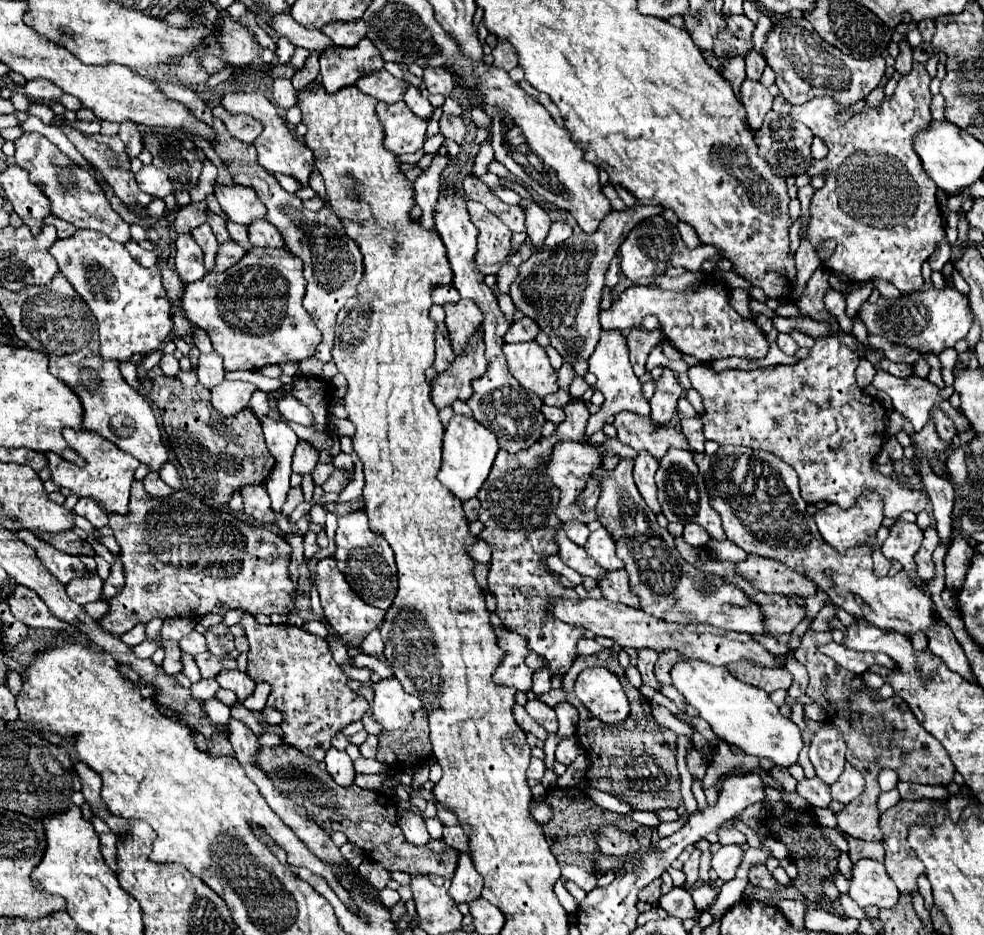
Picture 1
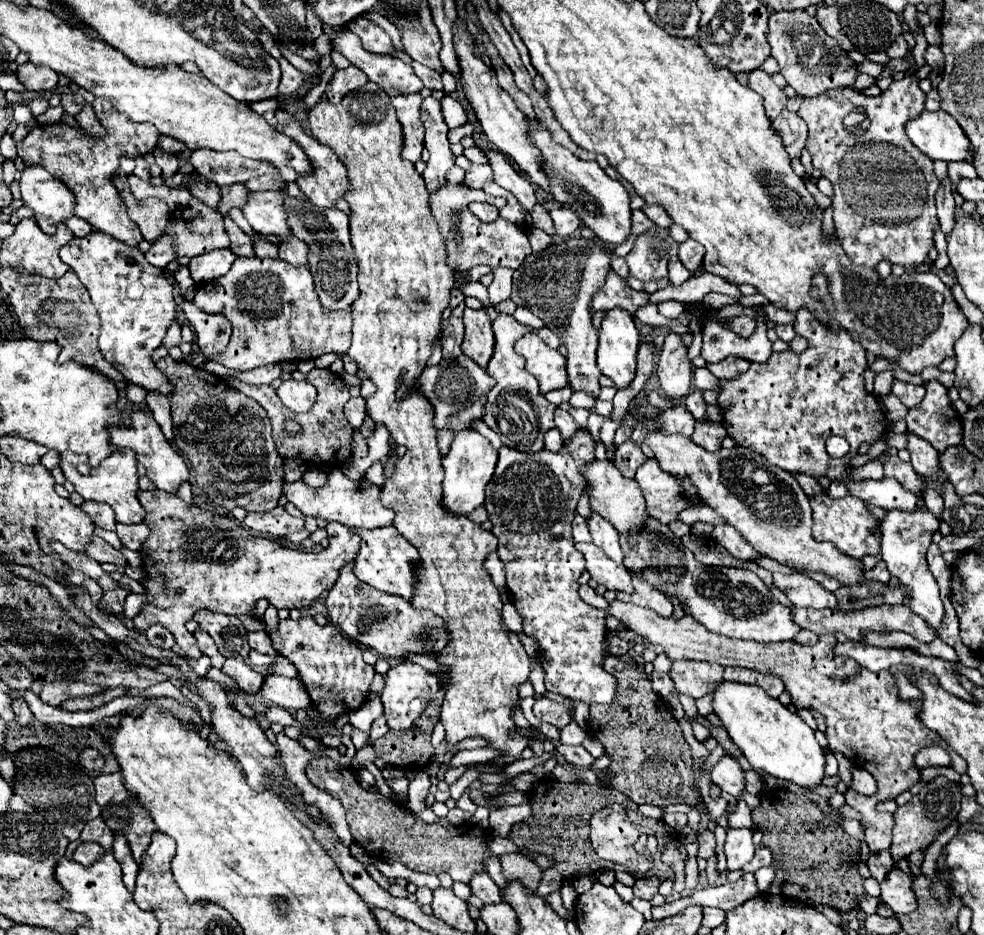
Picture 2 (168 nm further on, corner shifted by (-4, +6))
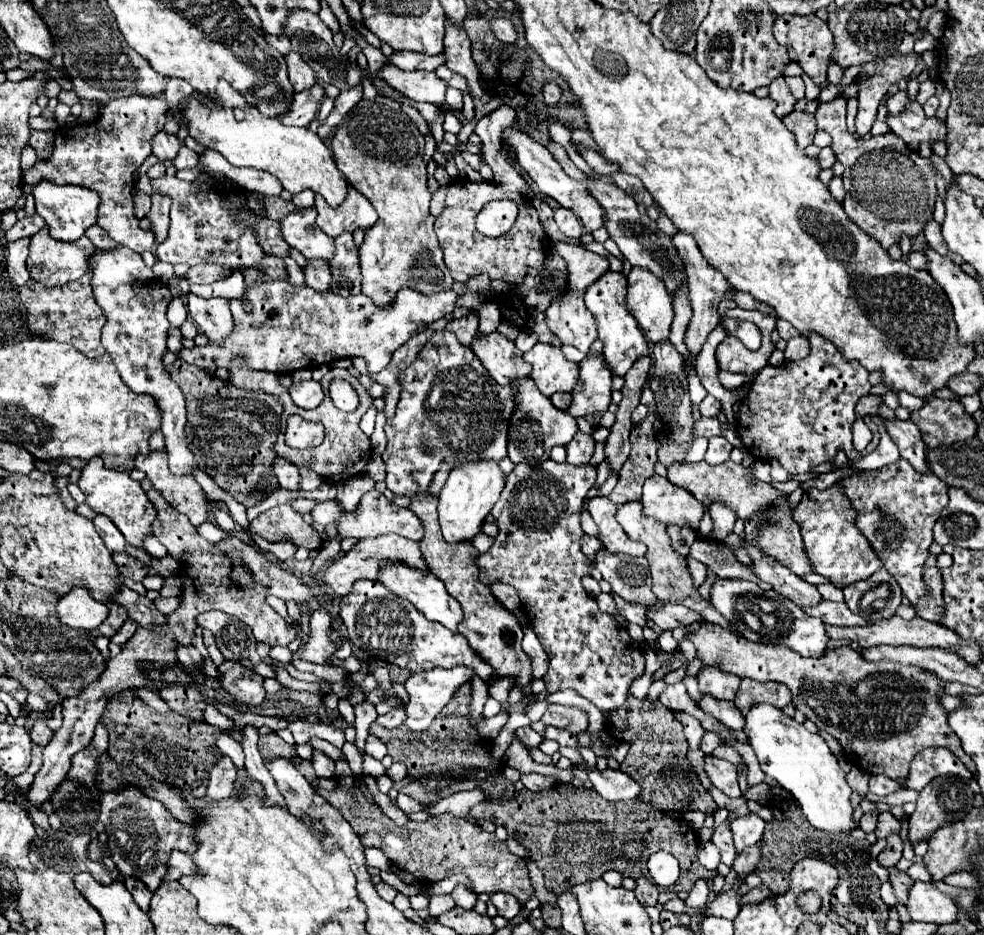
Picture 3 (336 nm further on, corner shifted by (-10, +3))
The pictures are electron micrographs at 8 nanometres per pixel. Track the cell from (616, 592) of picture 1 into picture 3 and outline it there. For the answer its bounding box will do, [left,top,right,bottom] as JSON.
[646,603,704,629]

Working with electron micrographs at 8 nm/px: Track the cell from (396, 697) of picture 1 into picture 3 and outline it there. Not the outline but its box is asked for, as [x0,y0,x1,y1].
[402,667,474,731]

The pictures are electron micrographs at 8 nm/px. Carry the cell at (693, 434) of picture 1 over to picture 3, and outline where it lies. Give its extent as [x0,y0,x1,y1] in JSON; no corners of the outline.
[704,437,732,465]

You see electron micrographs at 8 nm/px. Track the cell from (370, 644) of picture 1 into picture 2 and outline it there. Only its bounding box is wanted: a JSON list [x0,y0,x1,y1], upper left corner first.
[406,654,448,674]

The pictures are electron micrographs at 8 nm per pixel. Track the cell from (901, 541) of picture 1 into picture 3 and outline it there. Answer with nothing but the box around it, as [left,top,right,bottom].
[840,459,948,609]

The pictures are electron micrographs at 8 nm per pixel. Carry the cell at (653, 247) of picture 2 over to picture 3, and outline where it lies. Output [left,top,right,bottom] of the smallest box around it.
[628,267,674,343]

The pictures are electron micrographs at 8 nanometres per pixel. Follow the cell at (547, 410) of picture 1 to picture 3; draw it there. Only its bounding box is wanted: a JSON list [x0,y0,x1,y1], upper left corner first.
[566,431,594,465]

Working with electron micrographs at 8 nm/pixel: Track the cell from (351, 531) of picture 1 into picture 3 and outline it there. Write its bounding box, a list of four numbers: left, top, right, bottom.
[378,563,462,633]

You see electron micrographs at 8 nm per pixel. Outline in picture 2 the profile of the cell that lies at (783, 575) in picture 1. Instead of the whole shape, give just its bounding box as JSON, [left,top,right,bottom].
[774,574,836,608]

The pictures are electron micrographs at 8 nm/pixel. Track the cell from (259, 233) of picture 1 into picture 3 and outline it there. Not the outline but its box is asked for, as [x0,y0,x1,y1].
[302,259,330,291]

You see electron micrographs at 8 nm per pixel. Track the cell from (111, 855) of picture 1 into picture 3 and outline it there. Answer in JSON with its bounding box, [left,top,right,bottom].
[124,877,152,911]

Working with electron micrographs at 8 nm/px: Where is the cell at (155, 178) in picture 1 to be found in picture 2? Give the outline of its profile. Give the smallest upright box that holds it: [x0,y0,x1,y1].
[152,148,180,172]

